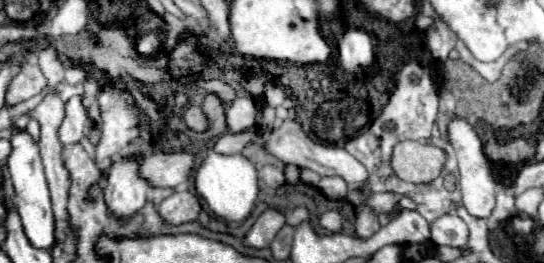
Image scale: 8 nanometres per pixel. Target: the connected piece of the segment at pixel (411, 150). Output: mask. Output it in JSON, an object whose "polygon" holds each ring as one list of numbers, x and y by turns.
{"polygon":[[405,140,395,146,391,164,401,180,419,184,419,182,435,180,441,174,445,160,447,154,441,148,433,144]]}

